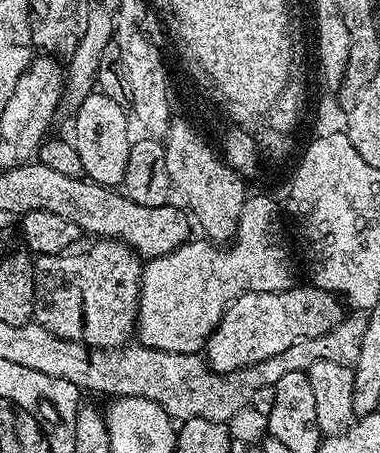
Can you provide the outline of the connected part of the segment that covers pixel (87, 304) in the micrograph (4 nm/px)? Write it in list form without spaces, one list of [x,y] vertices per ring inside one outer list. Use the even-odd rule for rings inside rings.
[[[96,238],[91,243],[89,248],[69,250],[59,256],[35,257],[32,314],[35,323],[58,338],[79,340],[89,348],[122,348],[133,339],[138,328],[142,260],[135,250],[119,239]]]

